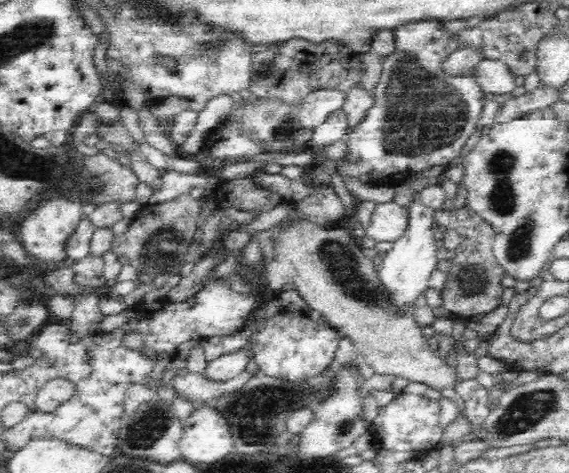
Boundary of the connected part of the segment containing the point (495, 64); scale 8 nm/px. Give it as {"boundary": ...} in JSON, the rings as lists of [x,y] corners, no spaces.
{"boundary":[[[487,58],[487,61],[479,64],[473,72],[476,73],[477,81],[484,93],[509,99],[517,87],[517,75],[499,61]]]}

